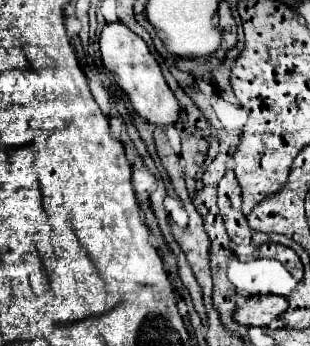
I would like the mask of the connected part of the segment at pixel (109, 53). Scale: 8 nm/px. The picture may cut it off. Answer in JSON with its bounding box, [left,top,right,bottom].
[100,20,180,126]

